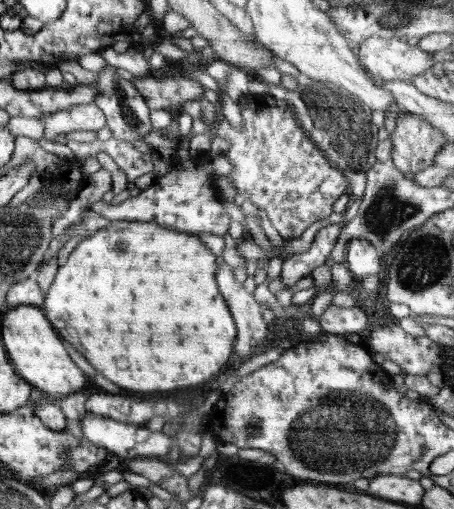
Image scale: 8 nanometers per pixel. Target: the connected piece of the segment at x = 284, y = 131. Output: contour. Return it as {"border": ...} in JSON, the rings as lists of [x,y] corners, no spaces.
{"border":[[[248,93],[244,100],[246,106],[240,112],[244,121],[243,130],[230,126],[228,119],[219,110],[212,133],[230,142],[226,156],[233,166],[229,174],[230,180],[236,188],[239,200],[247,197],[252,204],[264,210],[269,222],[278,230],[280,236],[284,239],[298,238],[308,226],[332,214],[332,204],[339,196],[348,192],[349,180],[341,170],[330,164],[323,152],[307,137],[290,106],[286,106],[286,102],[277,100],[269,94],[255,93]]]}

